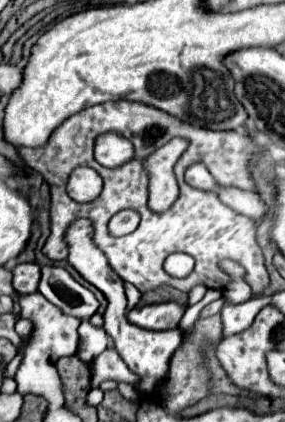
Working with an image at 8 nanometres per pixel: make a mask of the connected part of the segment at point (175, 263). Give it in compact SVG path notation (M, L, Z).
M173 253L164 262L164 270L171 276L183 278L188 276L194 268L195 261L188 254Z

